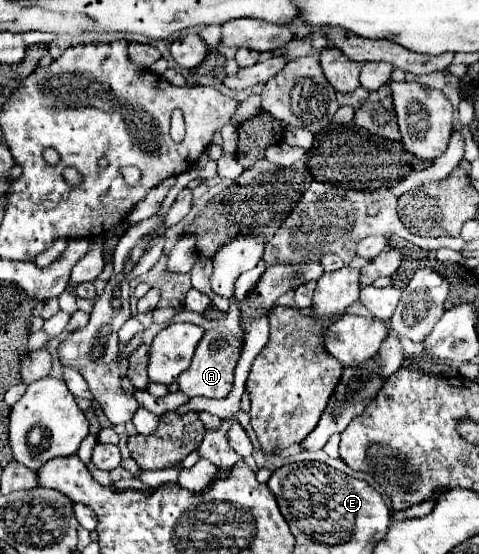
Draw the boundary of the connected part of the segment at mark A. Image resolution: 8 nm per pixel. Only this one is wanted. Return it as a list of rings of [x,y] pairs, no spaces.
[[[213,327],[213,329],[205,331],[205,335],[199,341],[197,351],[193,355],[191,367],[187,371],[183,371],[177,379],[179,389],[187,397],[207,397],[207,399],[227,397],[233,387],[233,369],[237,365],[239,355],[241,355],[241,343],[227,327]]]

